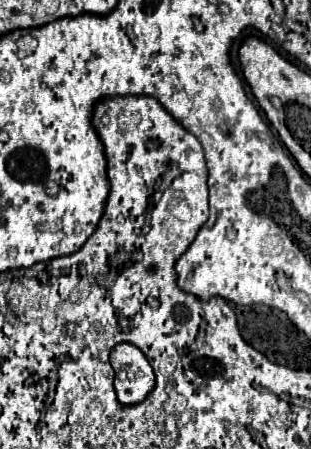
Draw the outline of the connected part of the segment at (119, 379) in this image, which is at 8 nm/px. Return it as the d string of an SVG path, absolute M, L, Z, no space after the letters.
M119 343L111 349L111 367L115 371L115 393L121 405L141 403L155 387L155 373L141 349L131 343Z

